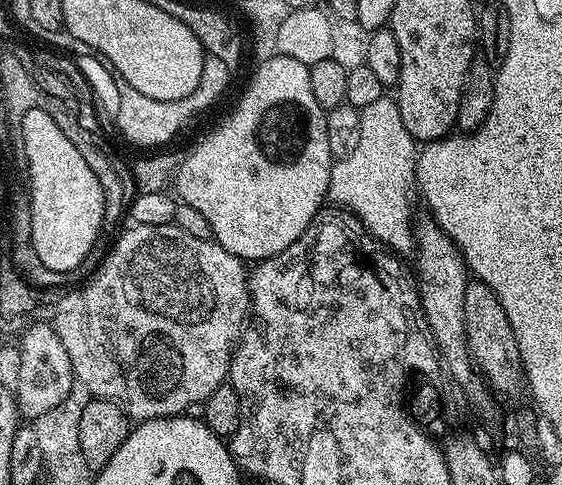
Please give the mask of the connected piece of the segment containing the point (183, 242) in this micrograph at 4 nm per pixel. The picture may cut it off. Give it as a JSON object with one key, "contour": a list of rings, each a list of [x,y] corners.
{"contour":[[[172,223],[165,227],[145,227],[132,224],[115,241],[115,246],[107,253],[103,266],[84,283],[80,289],[68,288],[59,302],[54,302],[56,321],[59,331],[66,341],[71,357],[74,357],[75,368],[80,377],[90,385],[93,398],[112,401],[127,412],[128,418],[136,422],[157,419],[158,417],[177,417],[186,414],[194,407],[202,406],[217,387],[221,387],[228,380],[231,372],[231,356],[235,354],[235,347],[241,340],[241,334],[249,321],[251,312],[251,287],[249,284],[249,269],[239,258],[234,257],[225,247],[221,247],[215,240],[197,239],[194,235],[181,231],[178,225]]]}

